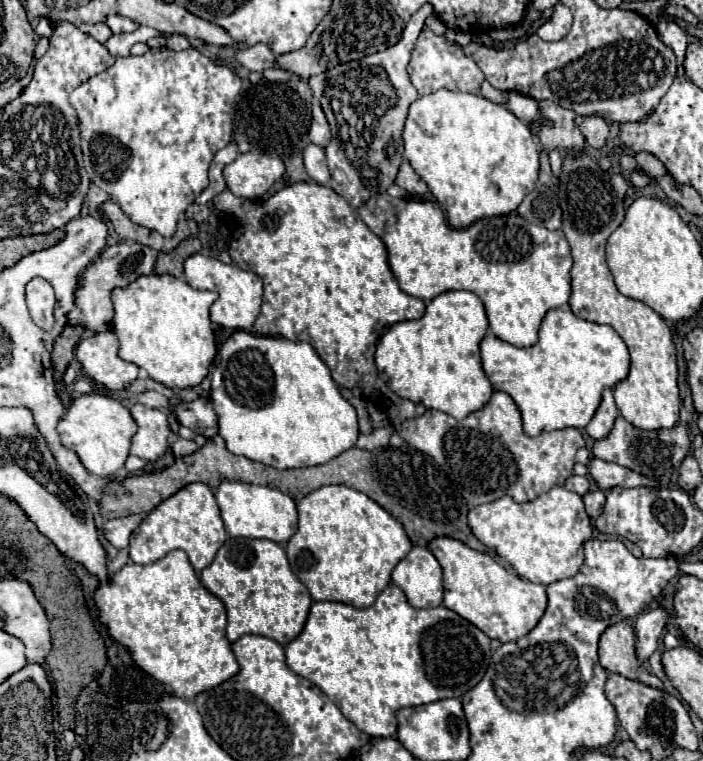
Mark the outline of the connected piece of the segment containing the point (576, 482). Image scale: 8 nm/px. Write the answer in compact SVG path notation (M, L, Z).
M569 476L567 480L565 480L565 488L567 490L571 490L571 492L575 492L575 494L585 494L587 490L589 490L589 480L585 478L585 476Z

